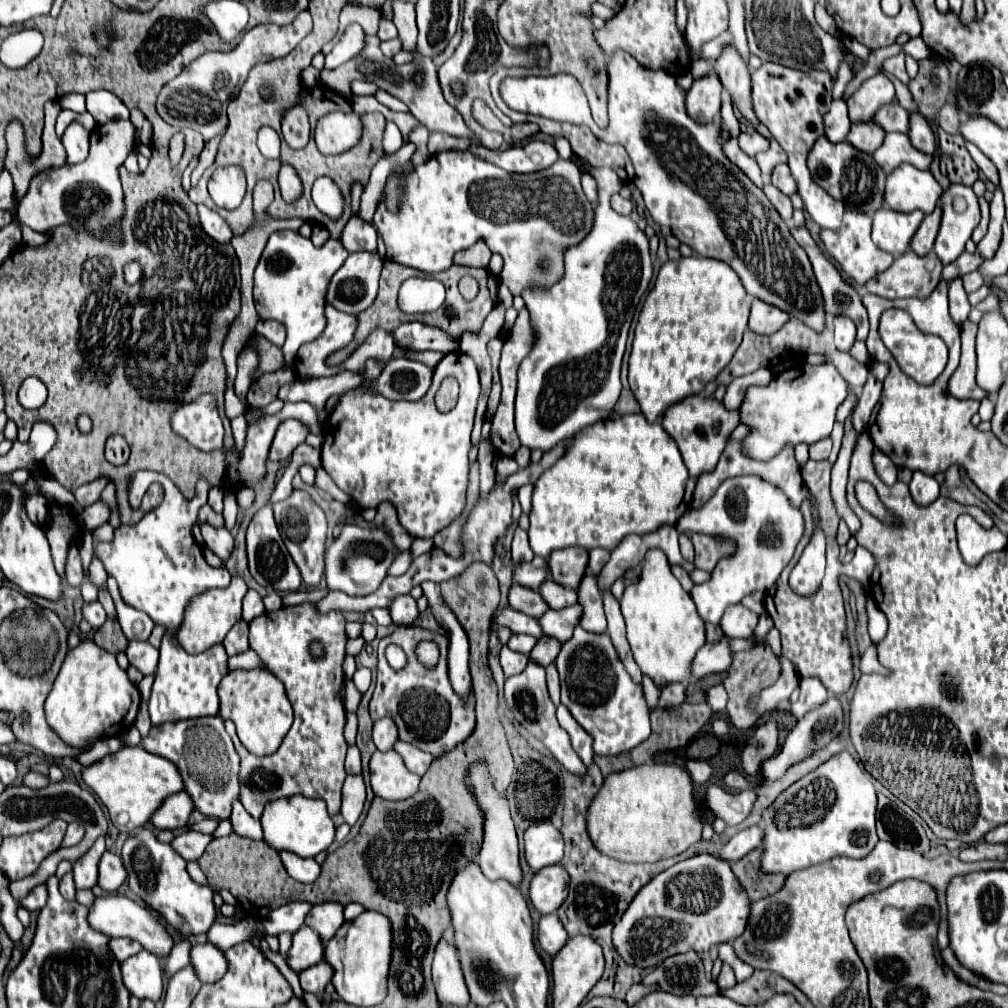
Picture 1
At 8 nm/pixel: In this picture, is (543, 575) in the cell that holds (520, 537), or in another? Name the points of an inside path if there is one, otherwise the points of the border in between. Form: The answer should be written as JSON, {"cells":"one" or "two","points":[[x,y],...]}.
{"cells":"two","points":[[514,566],[518,566],[518,564],[521,564],[522,562],[531,562],[536,556]]}

